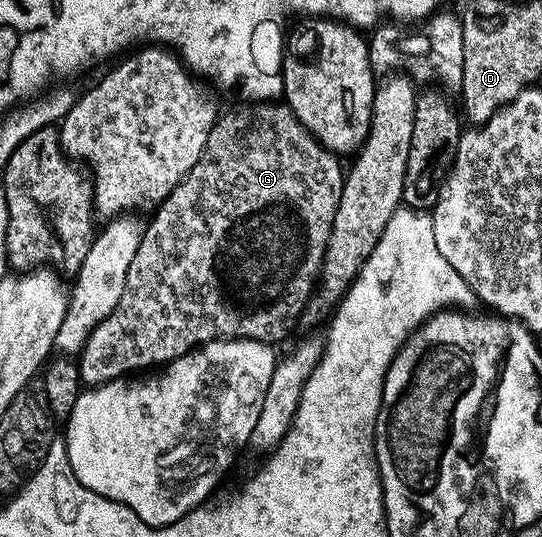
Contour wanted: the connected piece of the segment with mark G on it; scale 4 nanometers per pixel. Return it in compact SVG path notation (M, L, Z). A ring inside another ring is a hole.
M248 101L236 106L240 107L225 115L223 112L217 118L210 129L210 137L206 137L206 149L202 149L202 157L198 157L194 169L190 169L183 181L160 202L155 208L156 216L143 228L138 253L134 253L134 261L130 261L130 273L126 273L126 287L122 289L122 297L118 297L118 305L114 305L110 315L92 330L86 345L78 352L80 381L85 388L100 387L103 383L123 379L129 373L144 373L157 365L172 363L187 351L193 351L200 344L215 339L253 339L276 345L279 344L279 339L284 339L291 333L296 322L301 322L304 308L318 286L320 267L324 263L326 245L330 241L334 213L338 213L338 201L342 197L346 171L343 166L340 168L341 160L300 124L287 103Z

